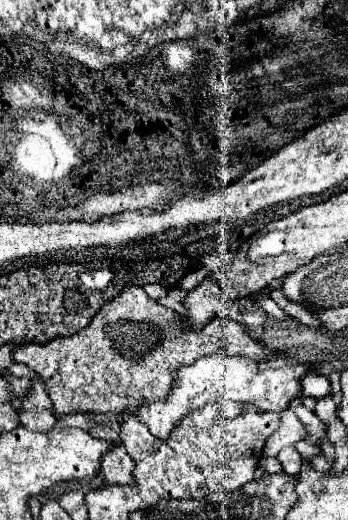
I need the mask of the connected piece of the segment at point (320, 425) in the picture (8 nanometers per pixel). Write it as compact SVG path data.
M297 397L295 401L291 401L291 405L287 407L289 411L293 411L297 417L299 417L299 421L303 423L303 427L305 427L305 441L309 441L309 443L319 443L325 435L327 435L327 425L321 421L321 419L310 409L307 409L303 403L301 403L301 399Z

